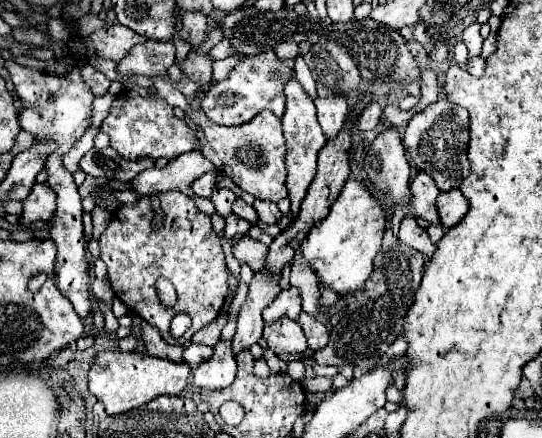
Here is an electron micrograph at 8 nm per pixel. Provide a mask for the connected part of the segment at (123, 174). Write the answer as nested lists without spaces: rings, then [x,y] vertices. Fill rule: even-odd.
[[[91,148],[79,162],[81,170],[89,176],[103,176],[103,178],[115,178],[121,182],[131,182],[139,172],[153,168],[155,162],[151,158],[139,158],[139,160],[125,160],[121,158],[113,148],[95,150]]]

